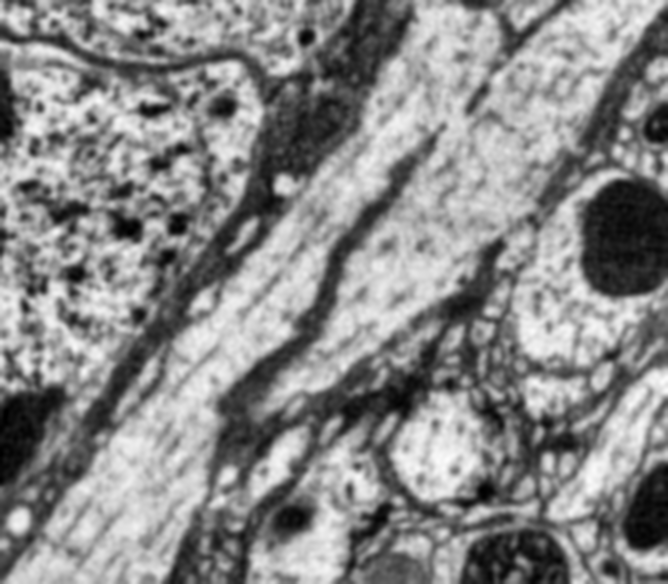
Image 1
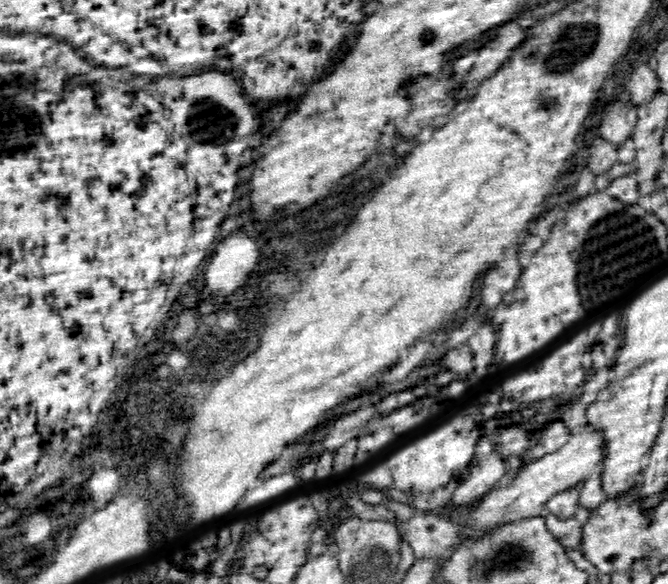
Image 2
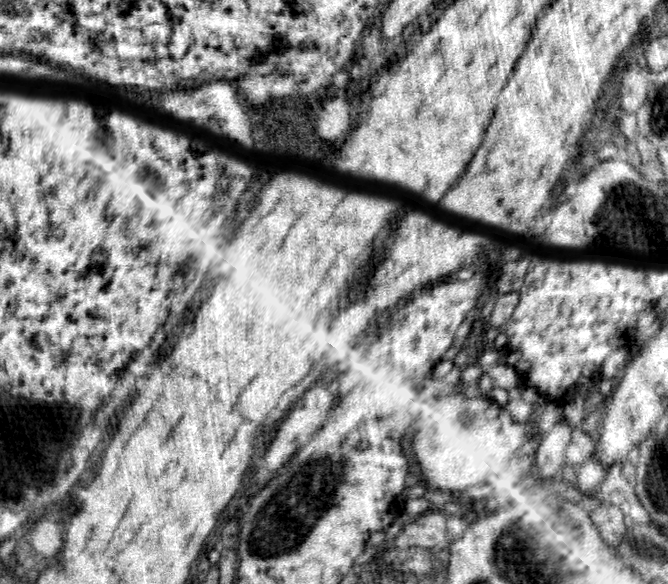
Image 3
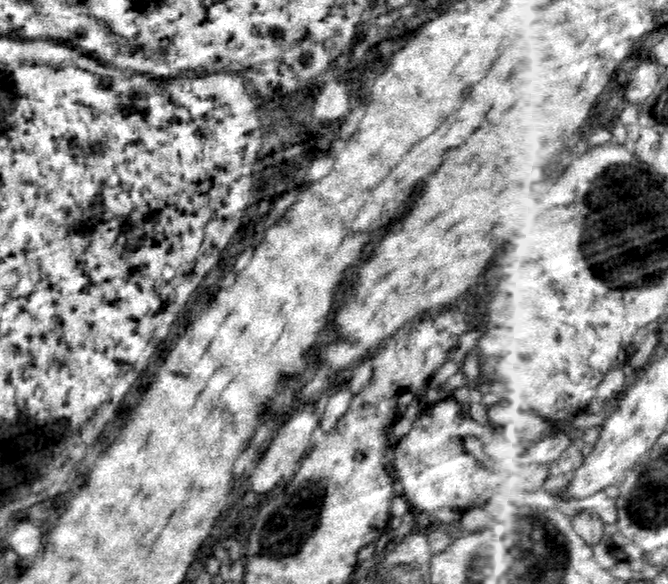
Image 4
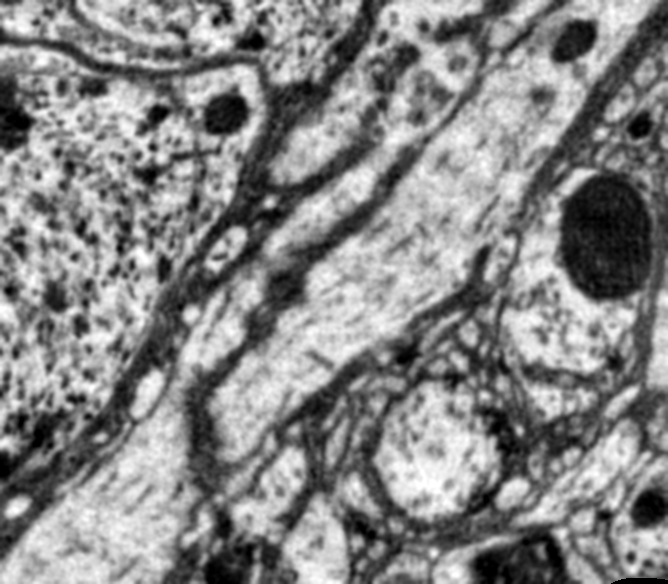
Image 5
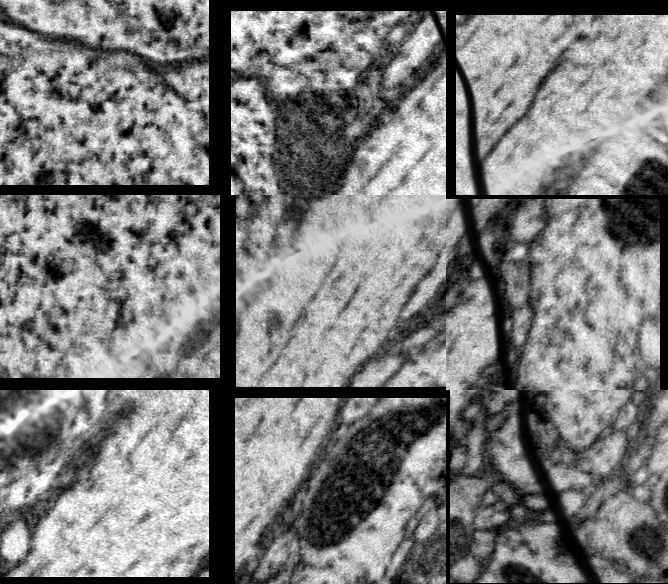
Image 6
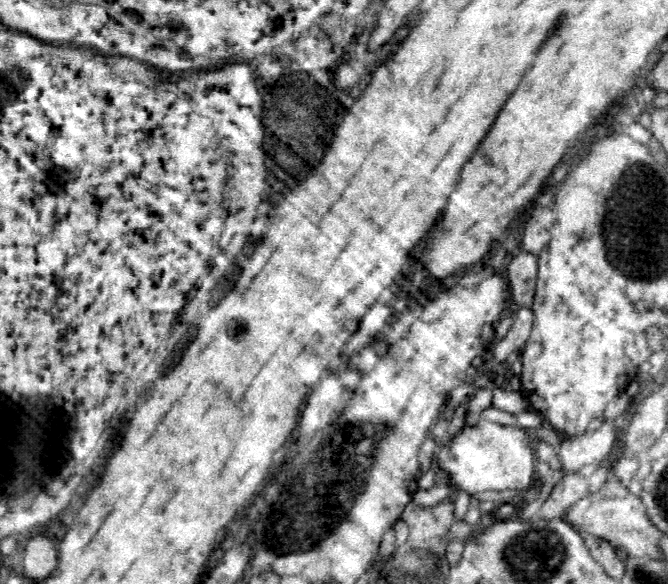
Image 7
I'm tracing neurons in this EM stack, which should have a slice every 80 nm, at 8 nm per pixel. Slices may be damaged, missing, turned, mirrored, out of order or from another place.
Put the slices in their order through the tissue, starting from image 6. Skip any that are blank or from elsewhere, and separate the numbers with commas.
6, 7, 3, 4, 1, 5, 2

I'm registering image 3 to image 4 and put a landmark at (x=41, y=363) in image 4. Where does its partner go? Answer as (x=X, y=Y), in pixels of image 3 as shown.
(x=43, y=349)

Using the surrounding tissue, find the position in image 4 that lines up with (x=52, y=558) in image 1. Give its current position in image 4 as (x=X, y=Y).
(x=57, y=567)

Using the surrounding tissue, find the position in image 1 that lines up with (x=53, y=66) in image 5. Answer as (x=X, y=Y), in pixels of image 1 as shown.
(x=48, y=61)

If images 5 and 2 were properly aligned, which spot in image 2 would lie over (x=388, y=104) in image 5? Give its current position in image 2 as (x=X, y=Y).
(x=390, y=111)

